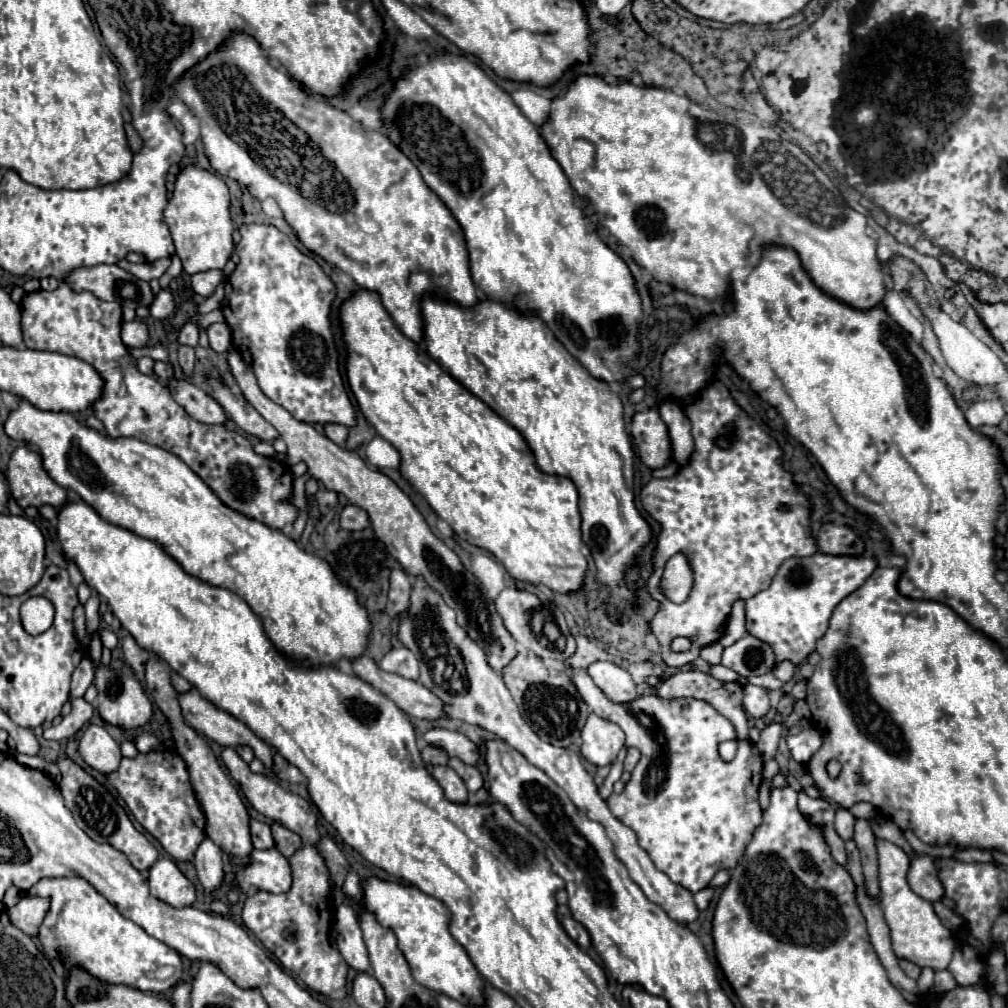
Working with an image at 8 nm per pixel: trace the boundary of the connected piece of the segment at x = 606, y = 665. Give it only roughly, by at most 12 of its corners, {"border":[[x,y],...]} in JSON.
{"border":[[611,661],[587,667],[615,703],[637,697],[631,675]]}

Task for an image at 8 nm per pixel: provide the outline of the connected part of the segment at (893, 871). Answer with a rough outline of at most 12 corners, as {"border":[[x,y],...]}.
{"border":[[885,839],[881,907],[899,959],[947,969],[955,939],[909,889],[909,855]]}

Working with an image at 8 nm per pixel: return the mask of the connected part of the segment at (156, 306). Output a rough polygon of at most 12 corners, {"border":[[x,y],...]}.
{"border":[[169,293],[157,295],[149,315],[153,319],[165,320],[175,309]]}

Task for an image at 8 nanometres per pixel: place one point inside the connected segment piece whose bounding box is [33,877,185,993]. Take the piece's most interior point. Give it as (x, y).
(81, 921)

